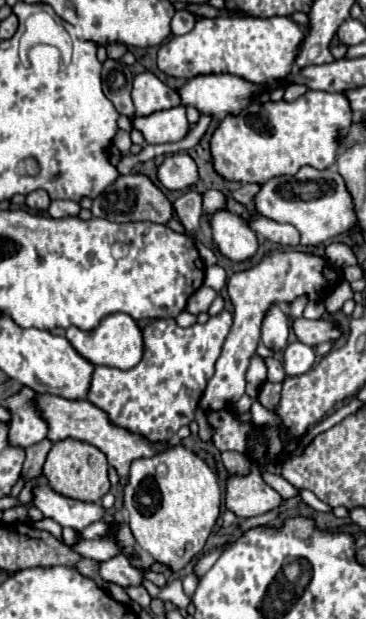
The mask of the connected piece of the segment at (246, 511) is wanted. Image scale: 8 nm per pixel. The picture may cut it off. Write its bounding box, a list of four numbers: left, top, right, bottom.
[226,464,282,518]

